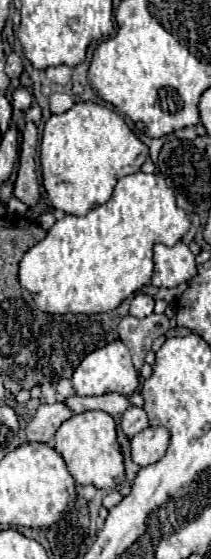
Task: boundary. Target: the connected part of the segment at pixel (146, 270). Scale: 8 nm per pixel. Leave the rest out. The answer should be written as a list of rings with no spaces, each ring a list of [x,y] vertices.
[[[133,173],[121,177],[111,199],[83,217],[65,215],[59,219],[47,237],[31,247],[19,265],[19,283],[31,291],[37,307],[45,313],[103,313],[115,309],[123,299],[147,285],[153,275],[153,245],[163,243],[173,247],[189,231],[189,215],[177,207],[175,193],[167,187],[159,173]]]

